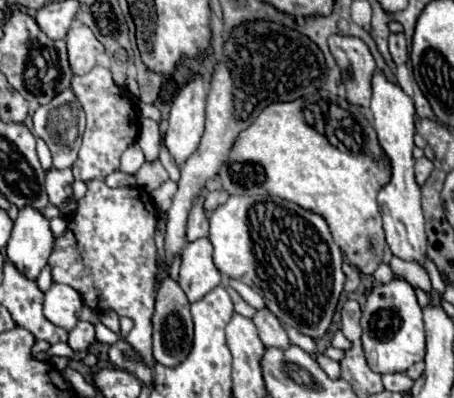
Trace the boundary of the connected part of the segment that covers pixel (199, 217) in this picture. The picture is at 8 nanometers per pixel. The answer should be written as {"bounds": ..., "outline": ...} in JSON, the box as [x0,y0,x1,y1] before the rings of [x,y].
{"bounds":[188,195,208,241],"outline":[[[200,195],[200,203],[196,203],[196,207],[192,207],[192,215],[188,217],[188,241],[196,241],[200,237],[208,235],[208,219],[202,207],[202,195]]]}

